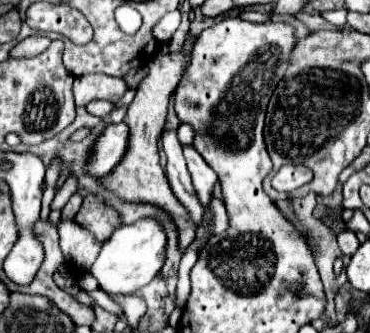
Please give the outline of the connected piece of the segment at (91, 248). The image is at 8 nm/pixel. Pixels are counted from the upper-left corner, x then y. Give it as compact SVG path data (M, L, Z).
M73 218L59 220L59 246L65 262L79 272L87 272L95 262L103 242L95 240L87 228L77 224Z

